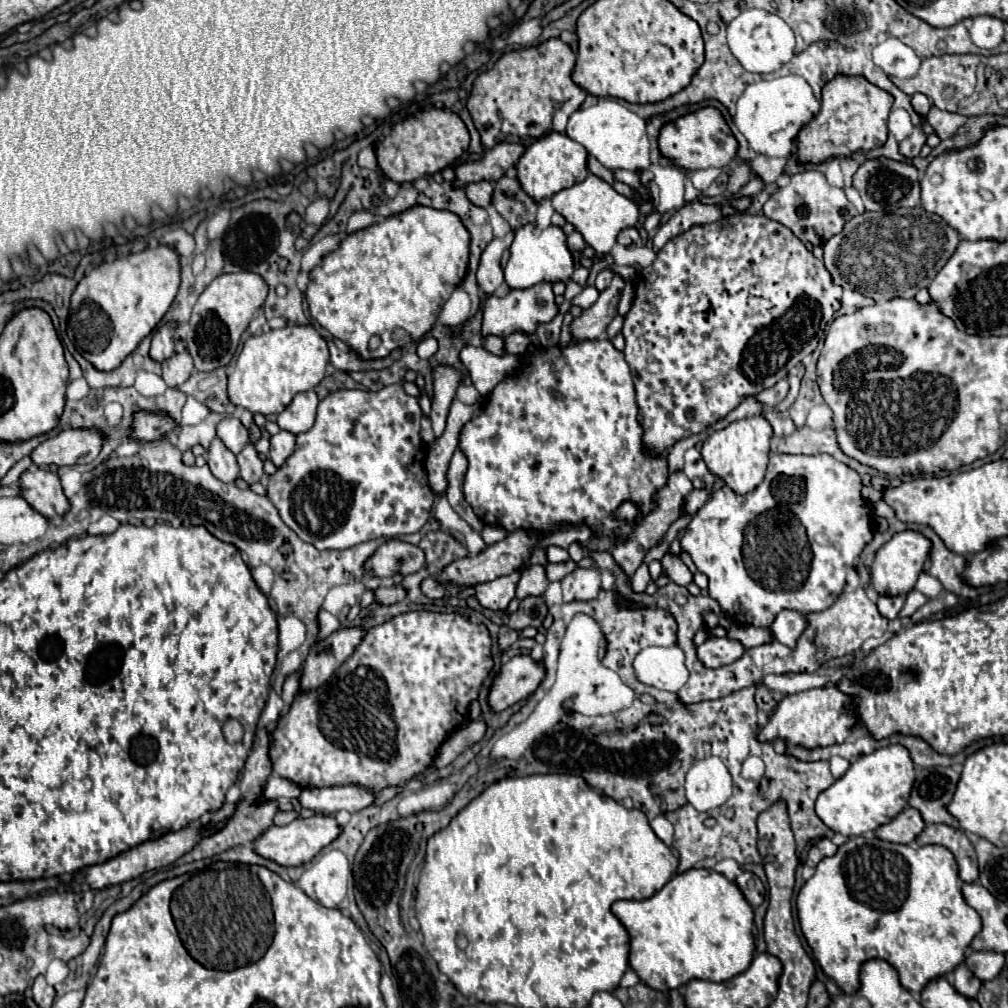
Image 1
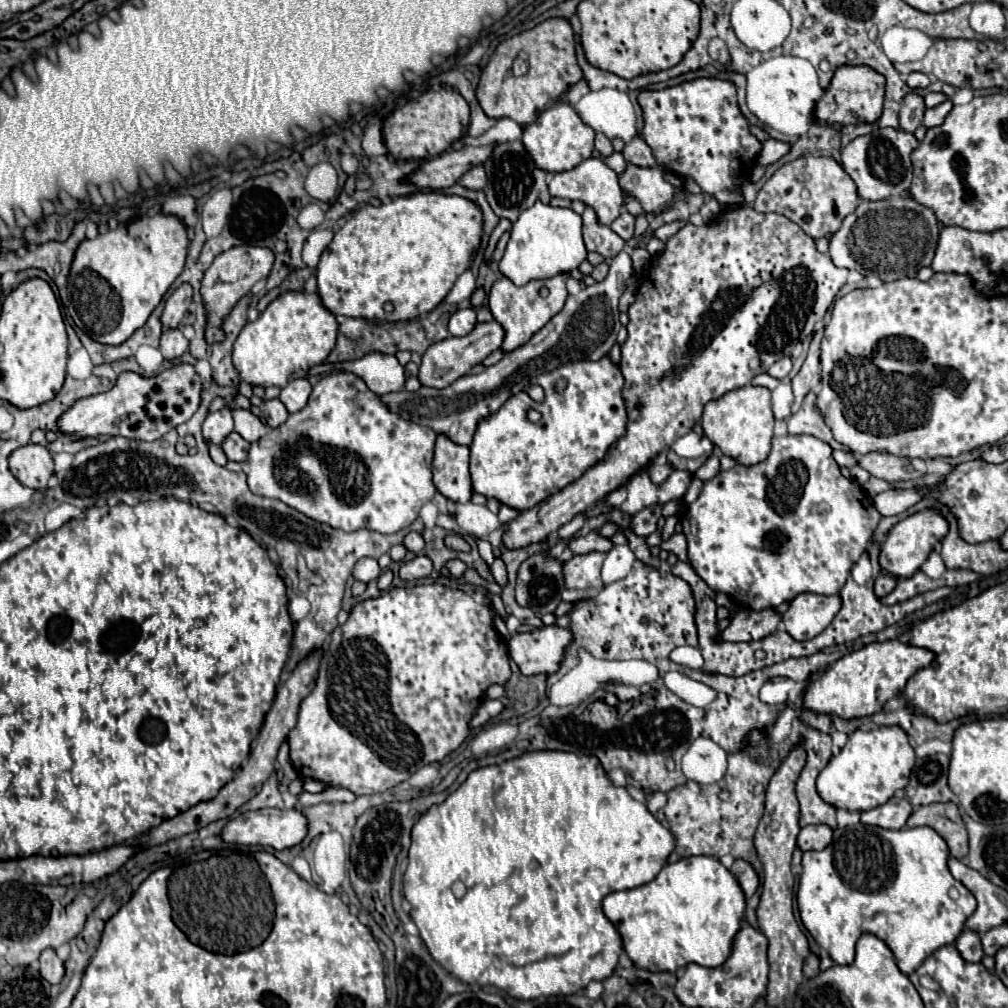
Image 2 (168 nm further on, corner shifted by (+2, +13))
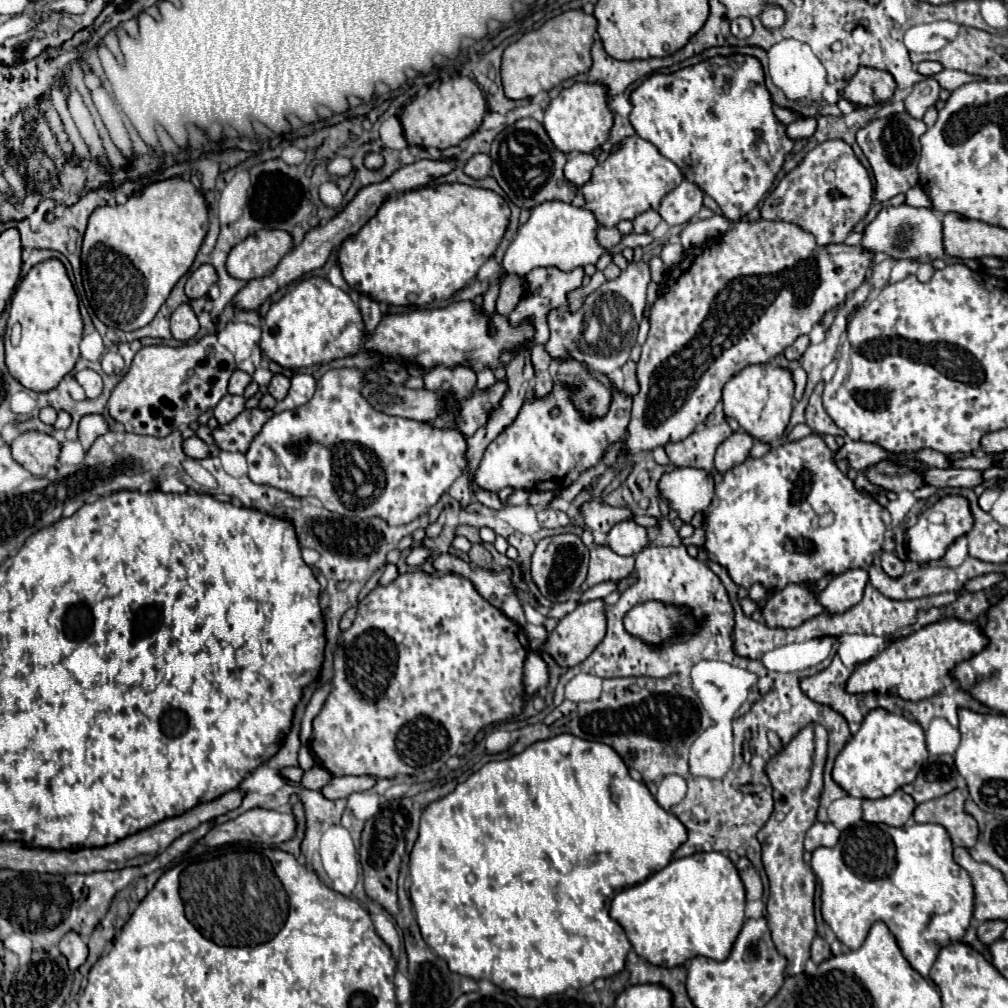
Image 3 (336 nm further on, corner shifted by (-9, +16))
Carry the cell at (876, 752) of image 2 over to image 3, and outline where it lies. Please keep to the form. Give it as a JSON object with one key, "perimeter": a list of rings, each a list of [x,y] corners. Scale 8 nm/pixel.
{"perimeter":[[[874,708],[862,720],[860,730],[850,738],[844,750],[834,762],[834,780],[856,798],[884,798],[898,788],[914,782],[924,760],[928,758],[924,730],[918,722],[888,712],[884,708]]]}

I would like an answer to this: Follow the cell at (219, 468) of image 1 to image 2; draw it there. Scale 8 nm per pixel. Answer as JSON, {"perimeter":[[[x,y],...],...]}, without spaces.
{"perimeter":[[[231,409],[209,413],[203,423],[203,437],[209,445],[221,445],[231,431],[233,431]]]}

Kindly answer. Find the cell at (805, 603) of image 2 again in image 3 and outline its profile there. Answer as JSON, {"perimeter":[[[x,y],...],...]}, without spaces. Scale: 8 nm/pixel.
{"perimeter":[[[862,568],[846,570],[832,578],[832,582],[820,592],[818,600],[826,608],[826,612],[840,614],[862,600],[864,588],[868,582],[870,582],[870,578],[868,578],[866,570],[862,570]]]}

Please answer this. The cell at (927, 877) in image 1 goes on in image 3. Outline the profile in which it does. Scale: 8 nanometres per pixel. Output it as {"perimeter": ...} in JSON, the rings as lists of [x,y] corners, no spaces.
{"perimeter":[[[858,822],[856,826],[846,828],[846,830],[840,834],[840,840],[838,840],[838,844],[836,844],[834,848],[818,848],[818,850],[814,850],[810,864],[812,864],[812,870],[814,870],[814,874],[818,876],[820,884],[822,884],[822,916],[824,916],[824,920],[830,924],[830,928],[834,930],[836,938],[838,938],[846,948],[850,948],[850,950],[860,948],[860,944],[862,944],[864,938],[868,936],[870,926],[872,926],[876,920],[882,920],[882,922],[886,922],[886,926],[888,926],[890,932],[894,934],[894,938],[896,938],[896,942],[898,942],[898,946],[900,946],[900,950],[902,950],[904,958],[910,962],[910,966],[912,966],[914,970],[918,970],[918,972],[927,979],[929,984],[939,990],[938,986],[929,979],[928,972],[930,972],[930,968],[932,968],[932,964],[934,964],[934,960],[936,960],[940,948],[946,946],[946,944],[958,942],[958,940],[964,936],[966,928],[970,926],[972,910],[974,910],[974,888],[972,888],[972,880],[970,880],[968,872],[952,860],[952,842],[950,842],[950,836],[948,836],[948,832],[946,832],[944,826],[940,826],[940,824],[910,824],[910,826],[908,826],[908,824],[906,824],[906,826],[900,826],[900,828],[894,828],[894,826],[886,826],[886,824]]]}

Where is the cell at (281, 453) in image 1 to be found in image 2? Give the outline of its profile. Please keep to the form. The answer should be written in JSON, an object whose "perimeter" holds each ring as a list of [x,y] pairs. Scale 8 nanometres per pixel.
{"perimeter":[[[279,399],[267,401],[267,403],[263,405],[263,415],[265,415],[265,419],[267,419],[267,425],[273,427],[273,429],[281,427],[281,425],[287,421],[287,417],[289,417],[289,413],[285,411],[285,405],[283,405]]]}

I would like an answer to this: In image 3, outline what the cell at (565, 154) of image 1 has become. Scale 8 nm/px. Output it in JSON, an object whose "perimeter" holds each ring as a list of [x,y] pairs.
{"perimeter":[[[576,82],[570,88],[564,88],[546,108],[544,112],[544,128],[548,136],[552,138],[554,146],[564,152],[592,152],[600,148],[610,130],[614,114],[608,104],[608,88],[600,82]]]}

